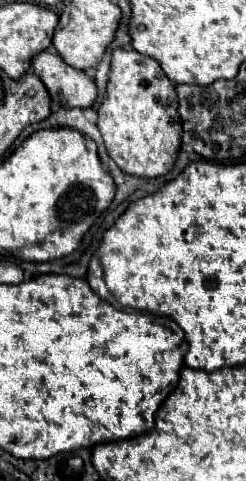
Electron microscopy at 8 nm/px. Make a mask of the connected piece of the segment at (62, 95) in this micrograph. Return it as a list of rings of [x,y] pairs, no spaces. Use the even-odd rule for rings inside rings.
[[[56,51],[38,53],[32,59],[32,71],[46,85],[52,103],[58,107],[92,107],[98,97],[98,87],[84,71],[70,67]]]

